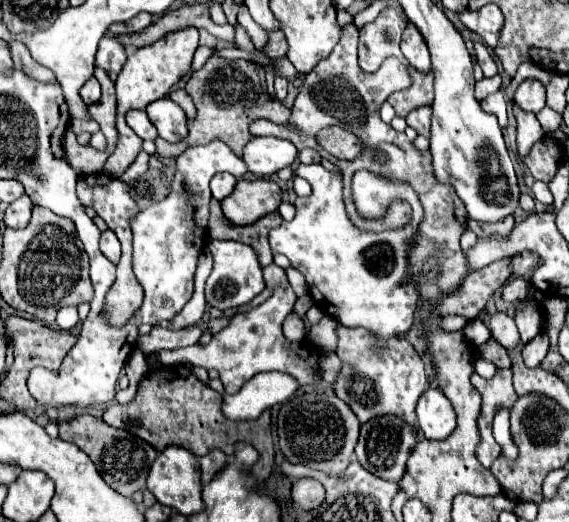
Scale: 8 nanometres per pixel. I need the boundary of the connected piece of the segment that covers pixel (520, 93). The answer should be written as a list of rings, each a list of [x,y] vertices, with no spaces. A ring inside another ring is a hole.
[[[526,78],[526,80],[518,86],[514,98],[516,98],[516,104],[518,104],[522,110],[536,114],[536,112],[540,112],[540,110],[546,106],[546,88],[544,88],[544,84],[542,84],[540,80]]]

